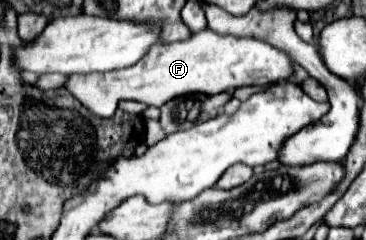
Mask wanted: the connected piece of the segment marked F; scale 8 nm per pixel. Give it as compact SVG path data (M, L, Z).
M205 28L191 34L191 38L183 42L153 46L143 56L143 60L139 60L131 68L105 74L73 74L69 76L65 88L95 116L111 118L121 100L137 100L145 102L147 106L163 106L171 98L183 94L219 94L225 90L235 90L239 86L265 86L289 80L291 74L293 58L283 50L253 36L217 34Z

